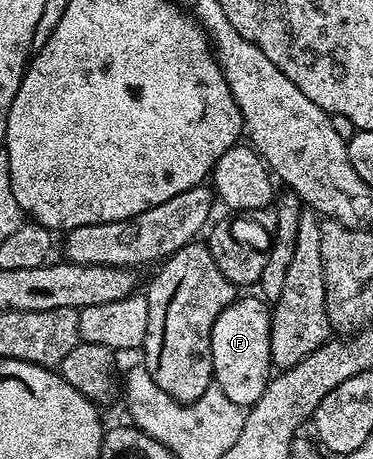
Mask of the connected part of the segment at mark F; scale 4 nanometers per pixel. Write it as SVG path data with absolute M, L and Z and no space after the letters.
M245 293L234 299L215 321L211 329L211 361L213 383L242 409L253 406L269 384L271 360L269 357L269 325L271 307L264 298Z

